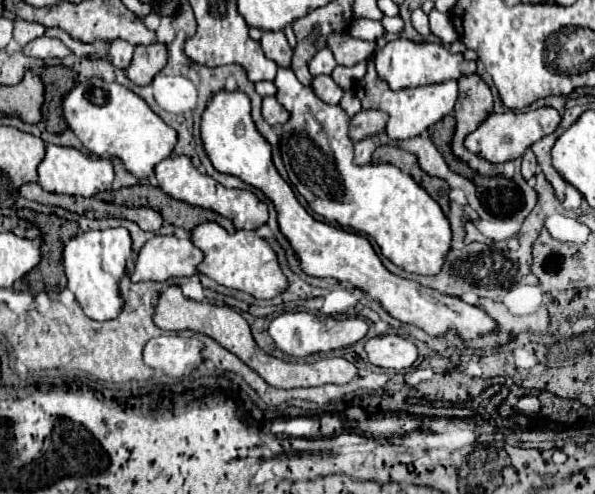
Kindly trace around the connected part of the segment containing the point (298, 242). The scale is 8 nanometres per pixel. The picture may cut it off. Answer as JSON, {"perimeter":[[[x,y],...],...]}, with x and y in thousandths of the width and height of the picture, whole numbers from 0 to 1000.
{"perimeter":[[[368,182],[351,202],[341,235],[338,235],[338,283],[341,300],[361,336],[361,344],[375,352],[388,352],[405,360],[408,368],[435,381],[466,421],[469,462],[499,506],[506,543],[519,559],[533,563],[563,563],[570,571],[587,571],[613,595],[634,603],[640,619],[667,648],[681,656],[694,656],[714,668],[728,684],[748,680],[755,668],[768,668],[778,688],[795,688],[805,680],[829,676],[835,668],[835,652],[802,619],[778,611],[775,603],[761,603],[741,595],[734,587],[714,583],[694,567],[671,563],[657,555],[640,522],[630,514],[624,490],[593,470],[580,470],[573,462],[553,457],[546,449],[529,445],[499,405],[489,377],[466,348],[455,320],[455,291],[432,267],[432,255],[422,239],[418,194],[405,182]]]}

